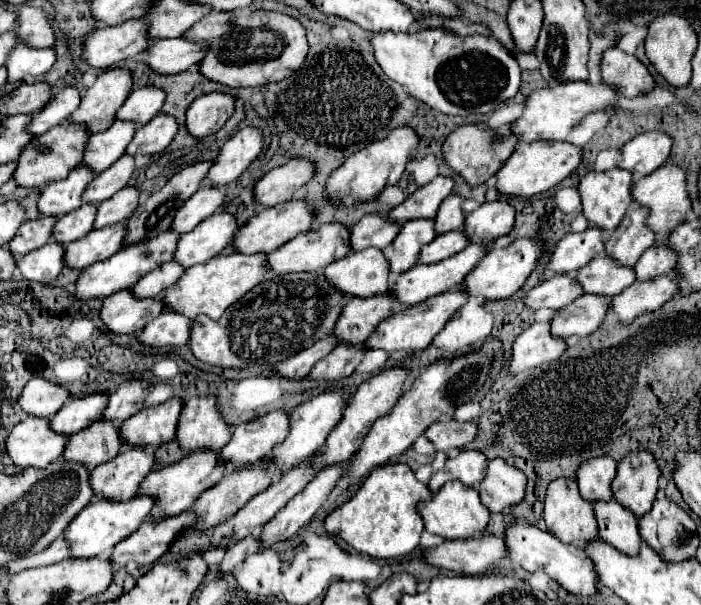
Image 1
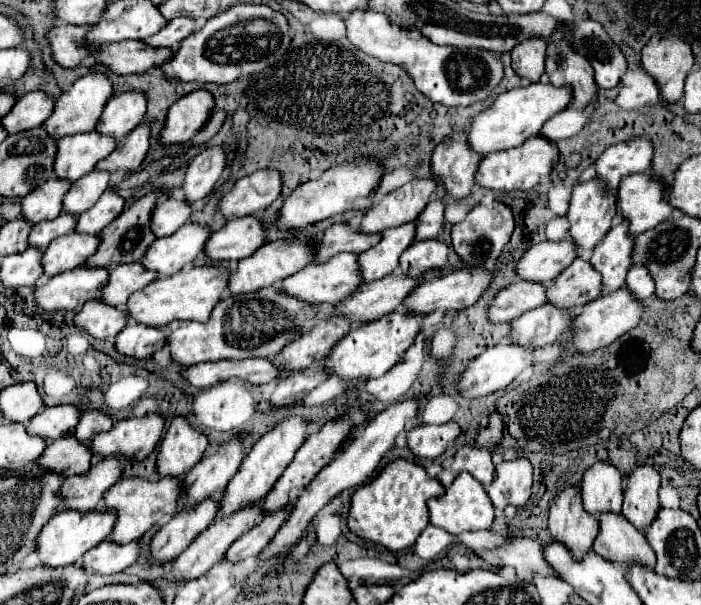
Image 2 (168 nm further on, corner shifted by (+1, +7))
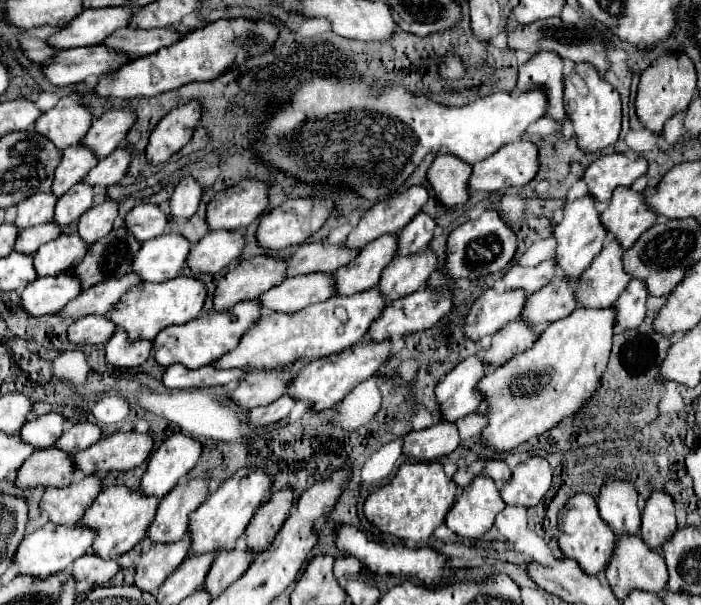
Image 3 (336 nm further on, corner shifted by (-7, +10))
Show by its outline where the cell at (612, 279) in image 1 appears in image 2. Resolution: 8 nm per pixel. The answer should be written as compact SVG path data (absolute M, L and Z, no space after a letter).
M584 259L568 265L548 287L548 303L556 307L580 307L602 295L602 275Z

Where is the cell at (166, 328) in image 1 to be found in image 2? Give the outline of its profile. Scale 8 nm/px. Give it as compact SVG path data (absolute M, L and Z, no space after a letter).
M130 321L116 337L116 349L122 355L144 359L166 347L166 327L136 325Z

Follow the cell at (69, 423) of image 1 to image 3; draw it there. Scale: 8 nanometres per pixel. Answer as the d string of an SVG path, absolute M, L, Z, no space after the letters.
M52 412L52 414L38 416L34 420L28 420L22 426L20 436L22 436L22 442L34 446L36 450L44 450L58 440L58 436L66 430L66 426L68 426L66 418Z

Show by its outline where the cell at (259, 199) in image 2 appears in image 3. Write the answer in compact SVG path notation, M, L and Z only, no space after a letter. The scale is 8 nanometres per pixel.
M240 180L218 192L206 210L210 230L242 230L250 226L268 204L268 186L258 180Z

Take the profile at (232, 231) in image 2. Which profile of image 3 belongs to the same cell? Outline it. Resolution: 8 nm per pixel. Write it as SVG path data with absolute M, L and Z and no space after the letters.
M214 230L208 232L196 246L192 246L186 266L196 274L216 274L222 272L228 264L240 258L244 248L242 232Z

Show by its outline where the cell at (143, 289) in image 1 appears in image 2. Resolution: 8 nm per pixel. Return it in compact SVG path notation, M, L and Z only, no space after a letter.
M142 263L118 265L118 269L110 273L108 285L102 289L102 299L108 305L124 307L132 293L142 291L146 285L150 285L156 279L158 279L158 273L142 267Z

